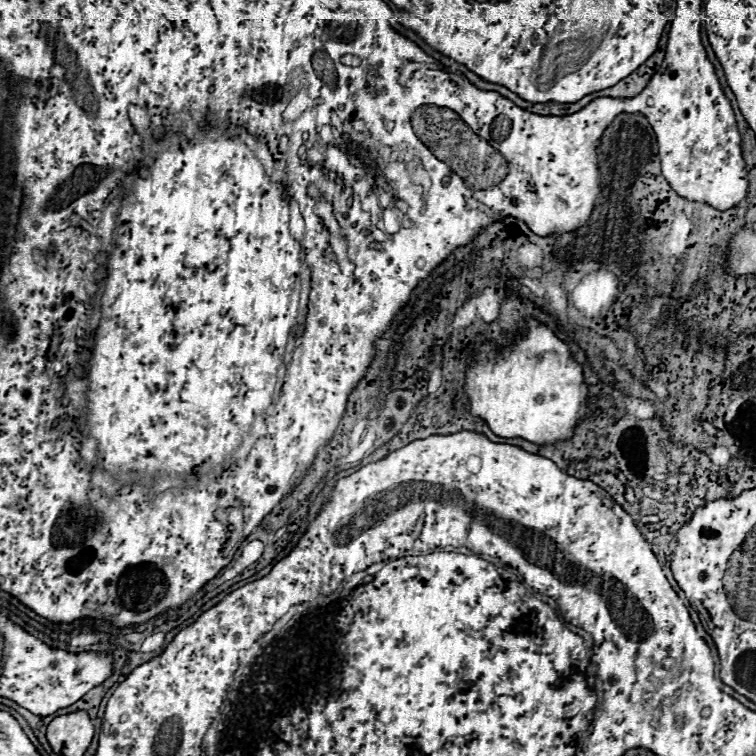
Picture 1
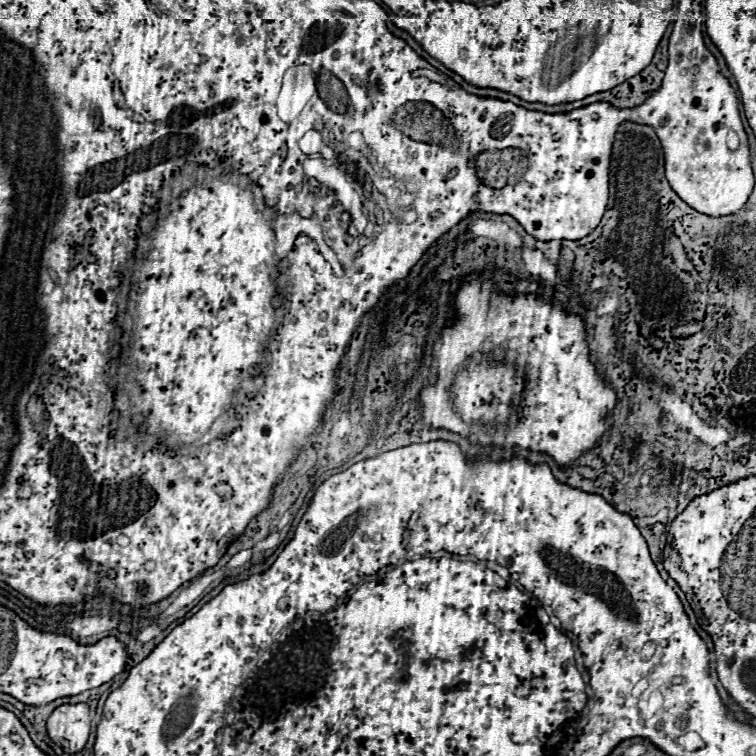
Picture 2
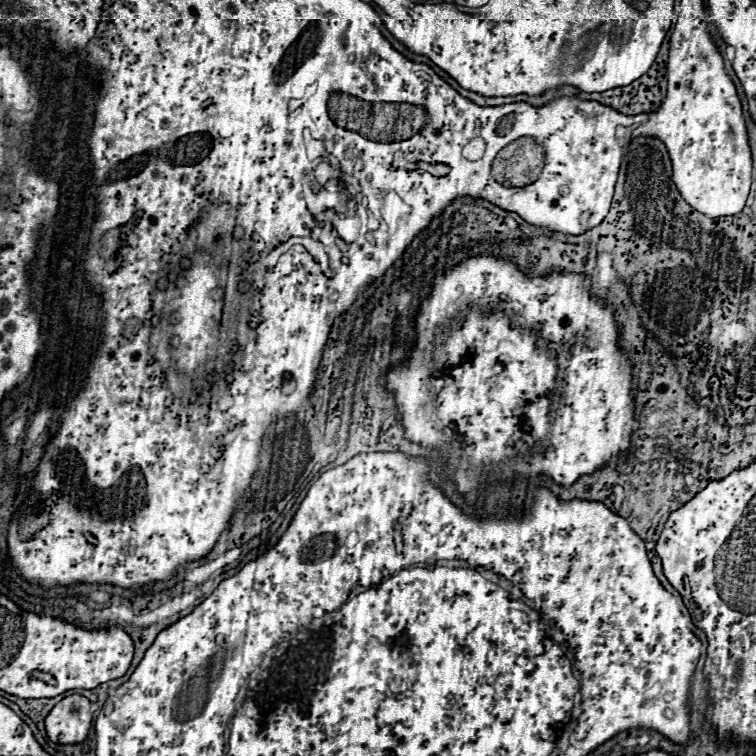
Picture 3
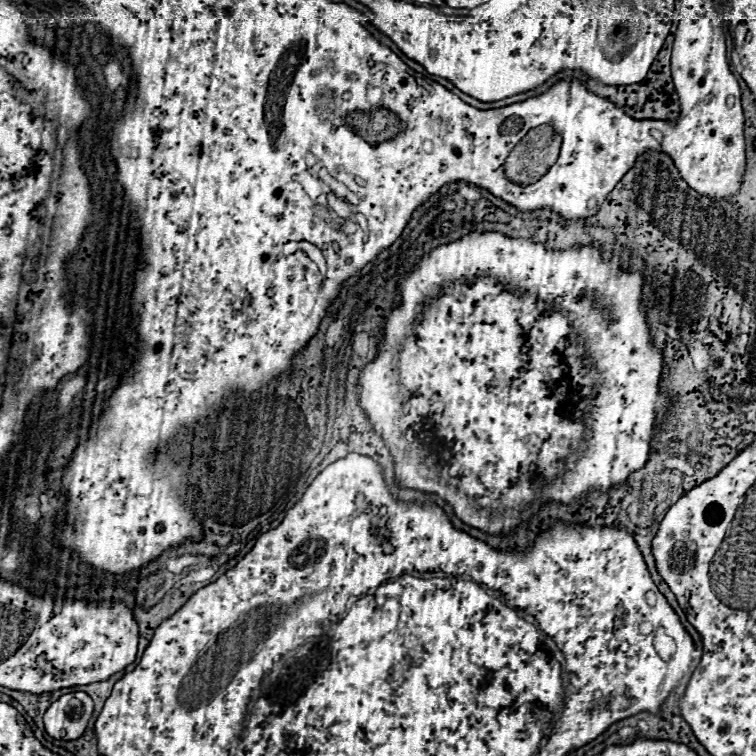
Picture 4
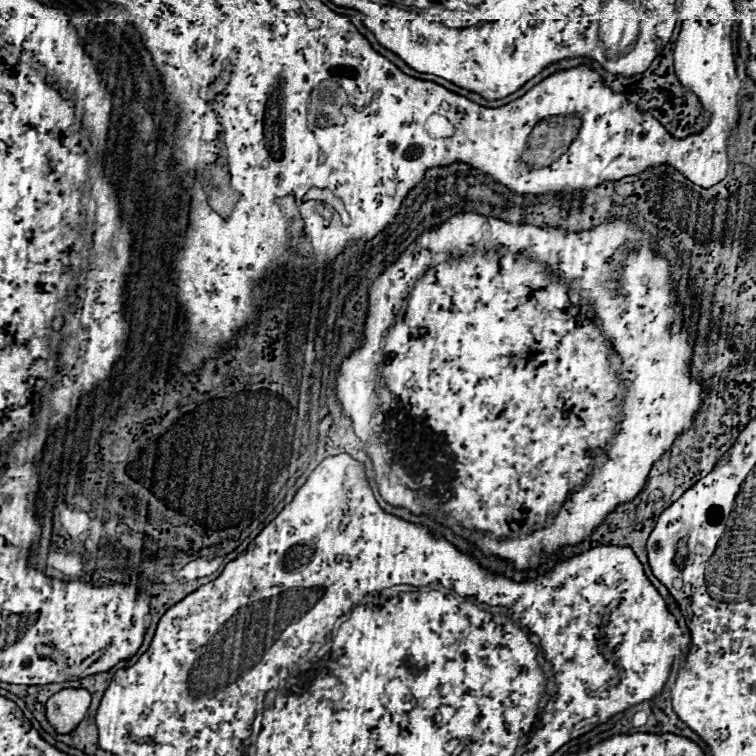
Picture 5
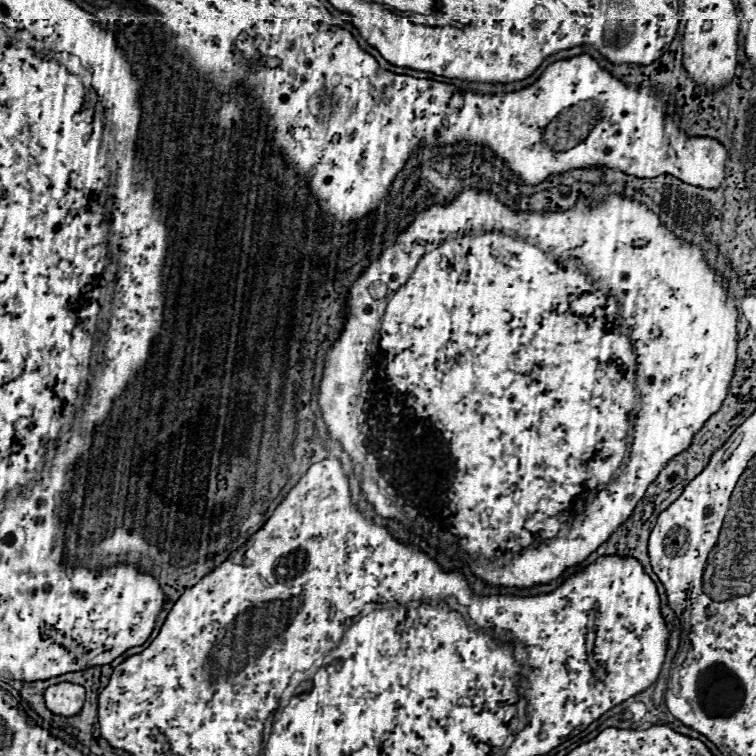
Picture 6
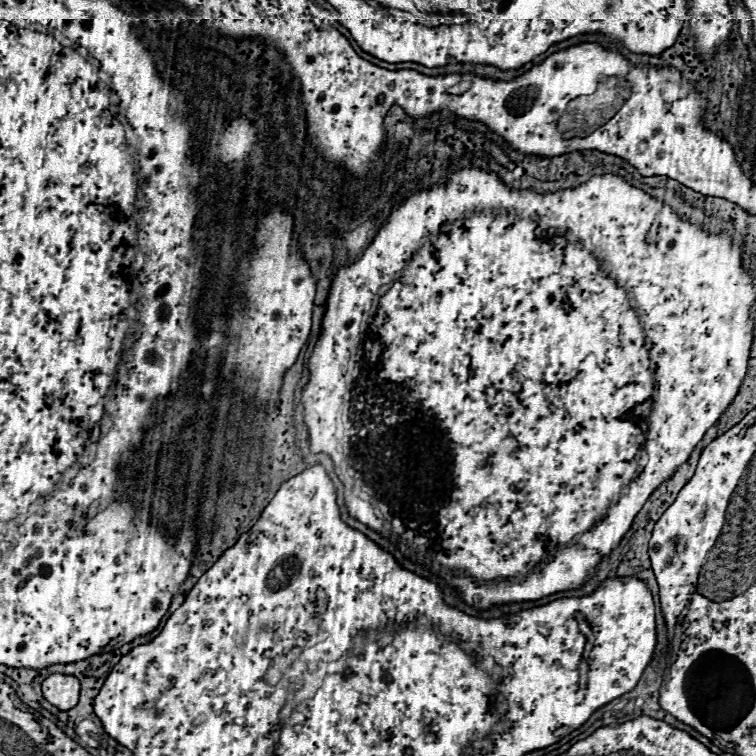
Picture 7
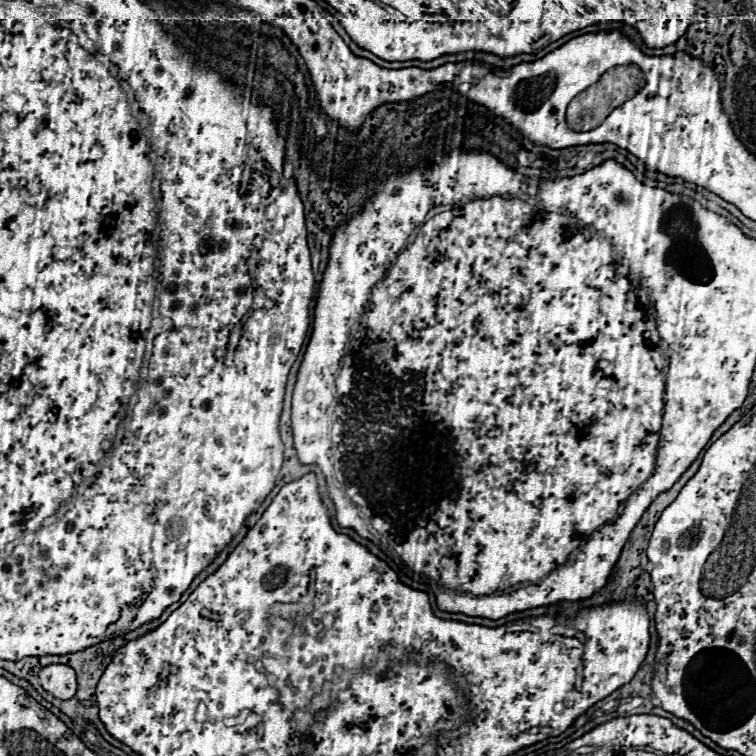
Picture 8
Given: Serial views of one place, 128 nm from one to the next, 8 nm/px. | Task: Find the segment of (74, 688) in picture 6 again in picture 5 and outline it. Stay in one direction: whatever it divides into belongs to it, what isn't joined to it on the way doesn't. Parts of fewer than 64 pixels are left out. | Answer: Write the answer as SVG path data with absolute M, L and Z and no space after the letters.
M60 690L46 702L46 720L58 734L70 734L80 726L90 708L90 694L86 690Z

